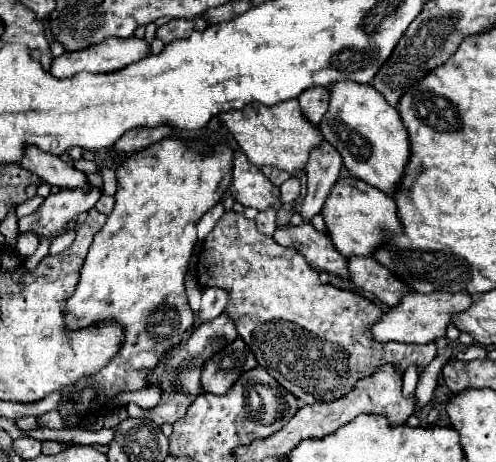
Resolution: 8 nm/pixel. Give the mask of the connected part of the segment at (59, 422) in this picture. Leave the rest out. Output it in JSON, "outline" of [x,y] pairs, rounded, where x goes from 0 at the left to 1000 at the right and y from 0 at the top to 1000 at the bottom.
{"outline":[[[103,890],[103,894],[83,898],[75,907],[79,907],[79,924],[95,924],[95,929],[135,929],[139,924],[139,920],[131,920],[119,890]]]}

